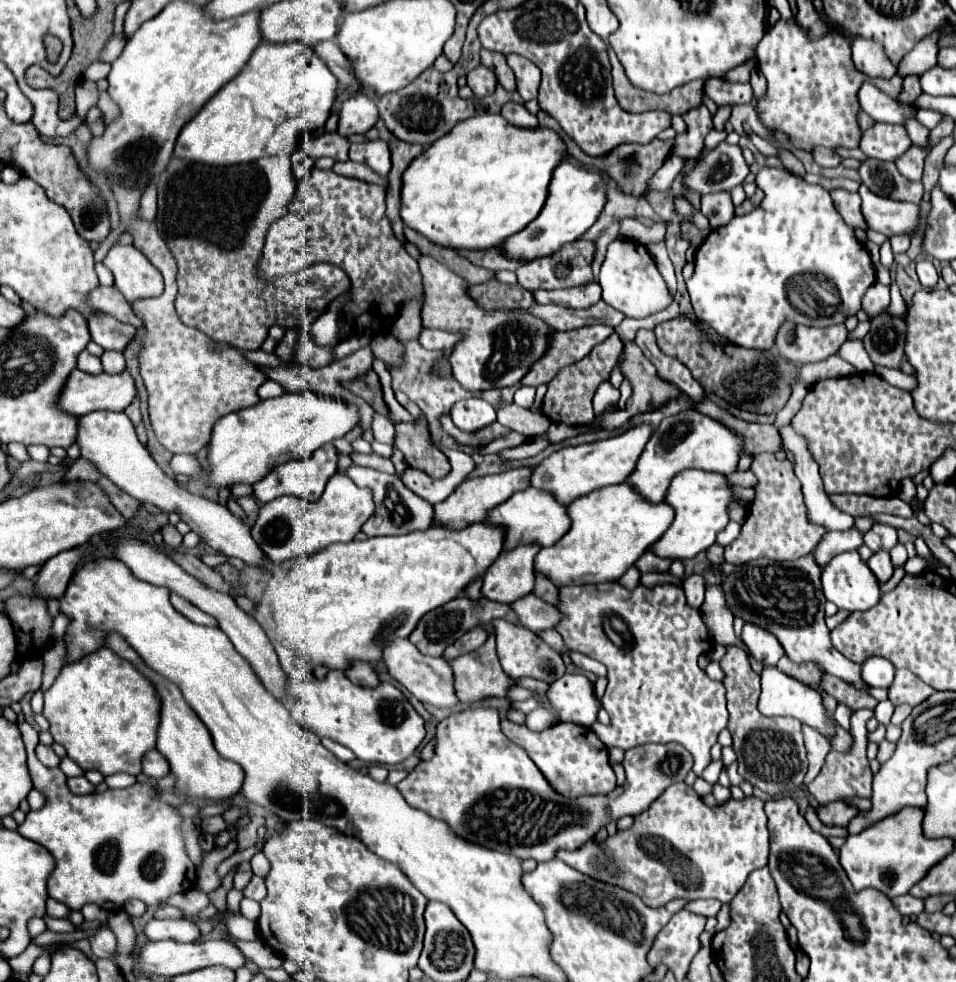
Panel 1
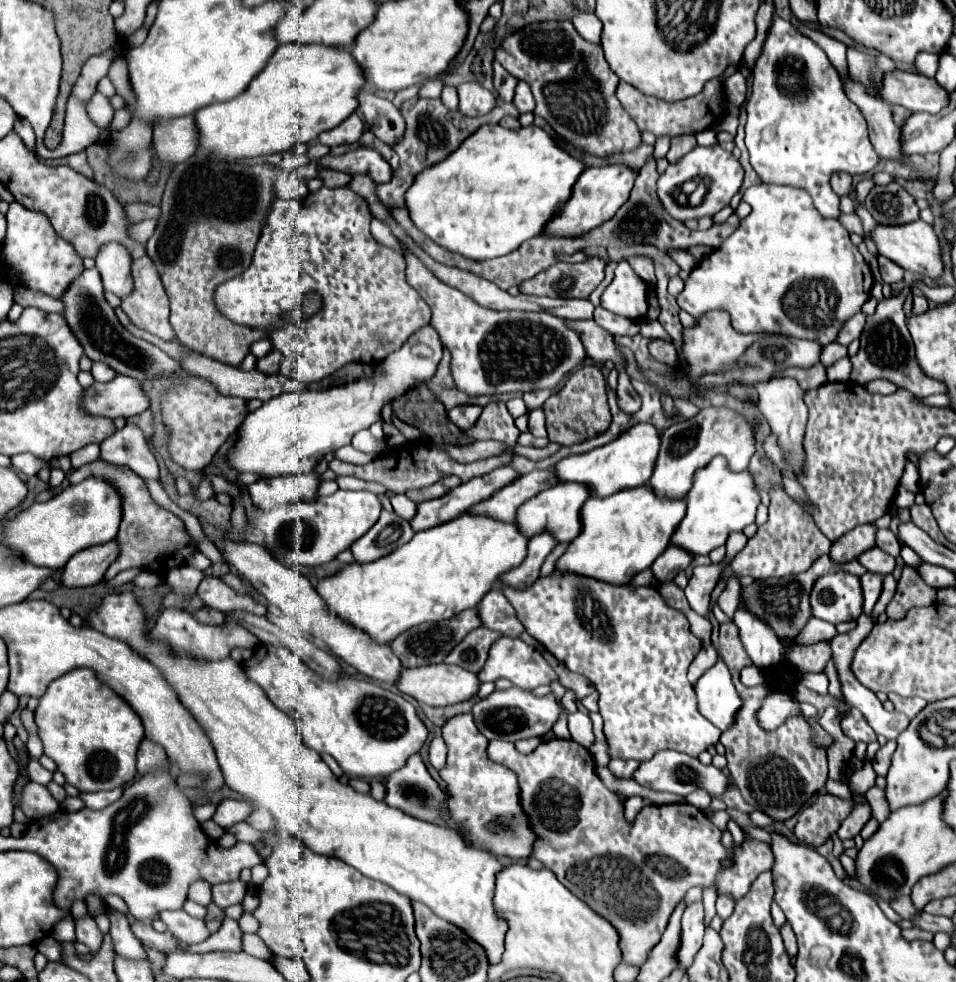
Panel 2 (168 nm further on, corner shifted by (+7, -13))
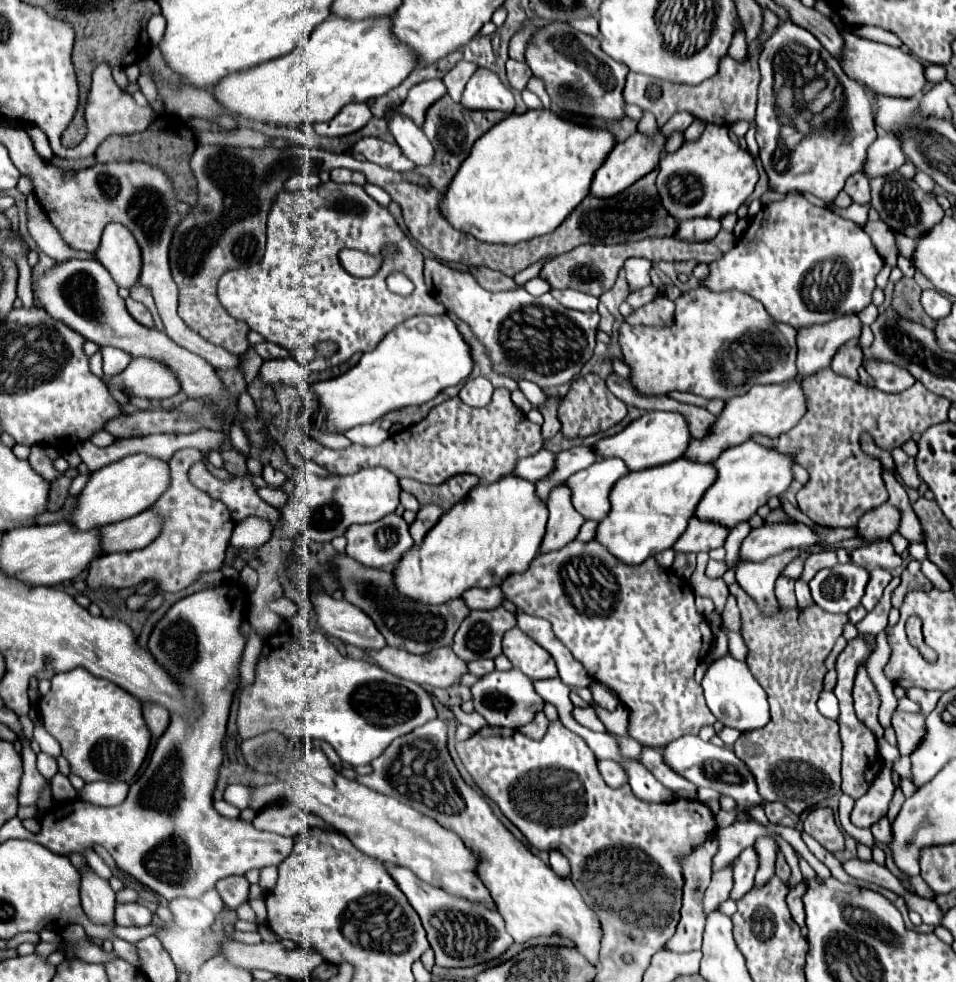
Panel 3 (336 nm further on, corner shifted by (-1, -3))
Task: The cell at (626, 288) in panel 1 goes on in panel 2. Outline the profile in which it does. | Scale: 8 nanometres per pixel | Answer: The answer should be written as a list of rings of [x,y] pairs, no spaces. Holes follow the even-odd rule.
[[[622,260],[614,272],[614,280],[602,294],[600,306],[630,320],[644,318],[648,314],[648,282]]]

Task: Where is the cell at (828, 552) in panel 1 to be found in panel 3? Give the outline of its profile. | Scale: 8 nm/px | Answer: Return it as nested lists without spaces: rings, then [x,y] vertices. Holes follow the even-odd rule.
[[[884,502],[860,518],[858,534],[862,534],[868,540],[888,538],[898,530],[898,526],[900,526],[900,510],[890,502]]]

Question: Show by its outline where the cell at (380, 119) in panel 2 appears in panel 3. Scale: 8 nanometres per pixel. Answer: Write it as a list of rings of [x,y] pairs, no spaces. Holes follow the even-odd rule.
[[[394,114],[388,120],[388,126],[392,136],[396,138],[396,144],[402,148],[404,156],[408,156],[416,166],[432,164],[434,148],[418,126],[412,126],[412,122],[408,122],[408,118],[400,114]]]

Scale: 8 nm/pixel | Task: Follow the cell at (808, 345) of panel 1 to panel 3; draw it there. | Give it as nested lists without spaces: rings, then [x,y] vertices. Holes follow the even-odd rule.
[[[698,284],[696,288],[692,288],[688,292],[682,292],[674,300],[674,304],[676,304],[674,324],[670,324],[670,326],[630,326],[628,322],[622,322],[620,328],[618,328],[618,346],[622,350],[622,360],[630,368],[630,384],[636,388],[638,394],[646,394],[646,396],[668,396],[670,392],[690,392],[690,394],[696,394],[696,396],[702,396],[702,398],[728,400],[728,398],[746,394],[756,384],[780,384],[780,382],[792,380],[796,376],[796,328],[772,320],[770,314],[764,310],[764,306],[760,302],[756,302],[754,298],[750,298],[748,294],[744,294],[740,290],[714,292],[708,286]]]

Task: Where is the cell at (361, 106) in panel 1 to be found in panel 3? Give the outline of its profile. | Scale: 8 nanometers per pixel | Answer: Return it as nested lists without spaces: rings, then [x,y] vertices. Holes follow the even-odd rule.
[[[352,102],[344,106],[340,114],[336,114],[336,118],[332,118],[330,122],[313,124],[313,129],[320,136],[344,136],[344,134],[352,134],[364,128],[370,118],[372,114],[366,104]]]

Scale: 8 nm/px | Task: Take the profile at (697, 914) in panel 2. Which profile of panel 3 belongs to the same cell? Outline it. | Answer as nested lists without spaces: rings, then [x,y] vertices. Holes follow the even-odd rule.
[[[728,864],[726,868],[718,870],[712,874],[712,882],[704,894],[704,908],[706,912],[712,912],[718,904],[722,904],[724,900],[730,898],[730,890],[732,890],[732,864]]]

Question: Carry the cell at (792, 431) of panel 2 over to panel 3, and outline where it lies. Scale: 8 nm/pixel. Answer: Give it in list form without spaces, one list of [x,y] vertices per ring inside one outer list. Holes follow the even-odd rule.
[[[858,316],[836,318],[826,324],[800,328],[796,336],[798,344],[798,376],[812,376],[822,368],[828,368],[836,350],[852,338],[860,336]]]

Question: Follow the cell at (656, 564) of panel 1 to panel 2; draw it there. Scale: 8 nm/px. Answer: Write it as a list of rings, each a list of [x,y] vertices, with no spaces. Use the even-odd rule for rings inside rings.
[[[666,548],[650,566],[654,578],[658,582],[672,582],[678,572],[682,572],[690,564],[692,556],[688,552],[680,552],[680,548]]]

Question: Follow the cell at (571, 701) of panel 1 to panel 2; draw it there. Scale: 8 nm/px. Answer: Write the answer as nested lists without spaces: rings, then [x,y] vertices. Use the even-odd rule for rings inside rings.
[[[510,688],[510,690],[496,690],[494,694],[490,694],[484,700],[478,700],[472,708],[474,720],[478,730],[488,738],[488,740],[508,740],[508,742],[516,742],[520,738],[532,738],[532,736],[544,736],[546,732],[552,730],[552,726],[556,724],[556,720],[562,714],[562,704],[556,700],[554,692],[536,698],[532,692],[528,690],[520,690],[520,688]]]

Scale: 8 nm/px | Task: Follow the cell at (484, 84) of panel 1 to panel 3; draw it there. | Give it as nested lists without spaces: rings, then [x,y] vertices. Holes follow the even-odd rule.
[[[478,68],[476,74],[466,84],[466,90],[462,94],[462,104],[468,110],[512,112],[514,110],[514,96],[500,82],[500,78],[494,72],[486,70],[486,68]]]

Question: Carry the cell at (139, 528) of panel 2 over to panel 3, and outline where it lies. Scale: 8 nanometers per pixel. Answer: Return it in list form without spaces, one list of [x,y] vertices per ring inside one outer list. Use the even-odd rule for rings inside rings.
[[[194,448],[178,450],[170,458],[172,484],[168,492],[164,492],[152,506],[152,510],[164,518],[160,536],[142,550],[114,552],[96,558],[88,568],[88,588],[130,588],[140,582],[154,580],[156,586],[164,592],[180,592],[194,584],[202,574],[220,570],[228,540],[234,530],[234,520],[222,502],[198,490],[188,480],[188,470],[200,460],[202,452]]]

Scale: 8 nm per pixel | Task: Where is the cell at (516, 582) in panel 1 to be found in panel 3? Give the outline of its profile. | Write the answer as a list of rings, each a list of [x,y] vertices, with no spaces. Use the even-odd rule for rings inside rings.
[[[558,484],[552,488],[548,496],[548,528],[542,542],[540,552],[558,550],[564,542],[570,542],[578,536],[580,526],[586,522],[582,514],[578,514],[570,500],[570,488],[566,484]]]

